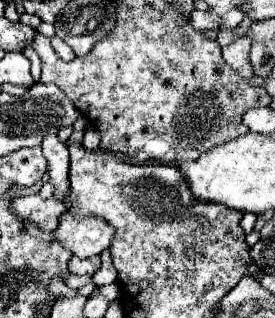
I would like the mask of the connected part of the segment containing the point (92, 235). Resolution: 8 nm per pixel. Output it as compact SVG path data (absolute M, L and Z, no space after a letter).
M66 211L60 217L60 225L52 235L66 249L70 249L76 257L86 259L92 255L100 255L104 249L110 247L110 241L114 237L114 229L108 227L108 223L100 221L100 219L76 221Z

